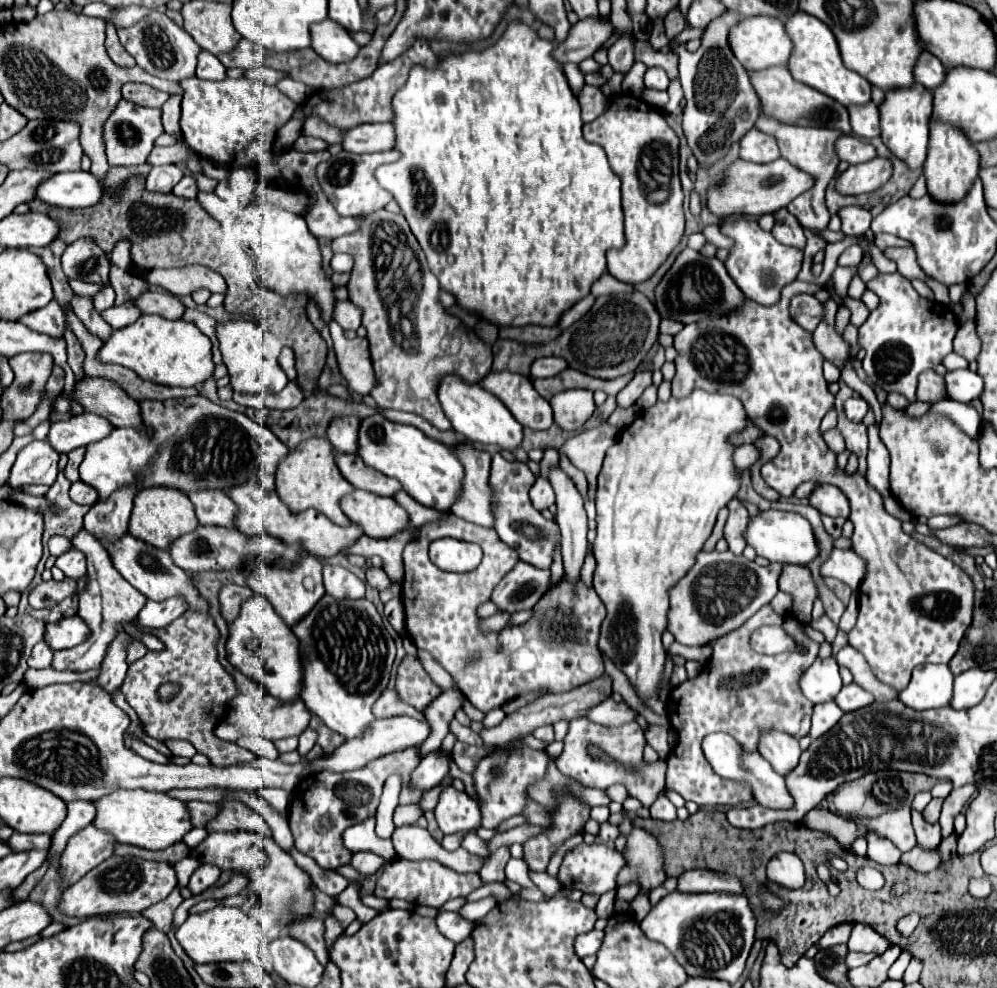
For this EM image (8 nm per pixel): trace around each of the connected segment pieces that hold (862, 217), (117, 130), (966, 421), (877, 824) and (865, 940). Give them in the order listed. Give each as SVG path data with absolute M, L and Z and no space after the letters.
M845 206L839 210L839 218L843 222L841 230L847 234L847 236L863 236L869 226L871 226L871 212L861 208L861 206Z
M121 98L103 126L103 142L105 142L105 154L107 154L109 166L145 164L153 146L155 146L155 140L161 134L163 134L161 110L145 108L145 106L139 106L127 98Z
M941 400L929 408L929 414L939 414L939 416L951 418L967 436L977 440L981 416L969 404L959 404L955 400Z
M907 806L891 810L889 814L881 814L873 820L861 818L861 822L867 826L867 830L875 830L879 836L889 838L901 852L907 852L915 846L911 810Z
M854 923L847 946L849 951L883 954L889 948L889 942L879 936L871 926Z

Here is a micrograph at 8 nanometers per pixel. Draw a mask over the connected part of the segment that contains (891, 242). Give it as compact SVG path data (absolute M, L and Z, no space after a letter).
M875 234L875 244L879 246L879 250L887 248L887 246L911 246L909 242L897 238L897 236L891 236L891 234Z

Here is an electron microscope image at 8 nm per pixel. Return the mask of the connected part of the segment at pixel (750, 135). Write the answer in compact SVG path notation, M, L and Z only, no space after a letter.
M751 128L741 140L739 140L739 158L755 164L767 164L779 158L777 140L769 134L759 132L757 128Z

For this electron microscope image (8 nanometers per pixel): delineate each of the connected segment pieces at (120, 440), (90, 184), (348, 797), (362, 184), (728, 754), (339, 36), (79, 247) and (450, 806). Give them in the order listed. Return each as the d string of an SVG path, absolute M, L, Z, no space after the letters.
M199 394L173 400L141 400L139 408L145 430L113 428L107 438L87 446L79 474L81 482L97 490L99 502L105 502L113 492L127 486L135 486L137 490L165 486L185 494L197 490L229 490L257 478L259 456L277 456L277 462L281 462L289 454L289 448L267 426L261 426L245 414L219 406Z
M61 172L35 186L35 198L63 208L87 208L101 198L101 184L91 172Z
M419 748L399 750L389 756L381 756L377 760L367 762L363 768L351 772L317 772L299 782L293 792L293 800L289 806L289 828L295 838L295 848L313 858L321 868L337 868L349 862L351 852L341 844L341 832L353 824L363 822L367 816L375 814L379 796L387 776L401 774L403 786L409 784L409 774L419 762Z
M339 152L337 156L331 156L327 162L321 162L317 166L317 180L321 186L321 192L327 196L327 200L335 206L339 216L357 216L357 214L369 214L373 210L383 208L393 196L381 188L381 184L375 180L373 170L385 162L395 162L397 152L373 152L373 154L353 154L353 152Z
M719 732L719 734L705 736L705 740L703 740L703 752L705 752L705 758L709 760L711 768L721 778L747 784L751 788L753 800L757 804L767 806L767 808L789 808L791 806L793 800L791 800L791 796L787 792L785 780L769 766L769 762L757 750L753 750L753 752L751 750L745 750L733 736Z
M329 18L313 26L311 34L313 34L311 48L327 62L333 64L351 62L359 52L359 44L349 36L349 32Z
M79 238L63 252L63 272L69 280L103 282L109 280L109 256L91 238Z
M447 784L439 792L435 818L443 834L453 834L457 830L477 828L481 814L477 814L477 802L465 790L455 790Z

